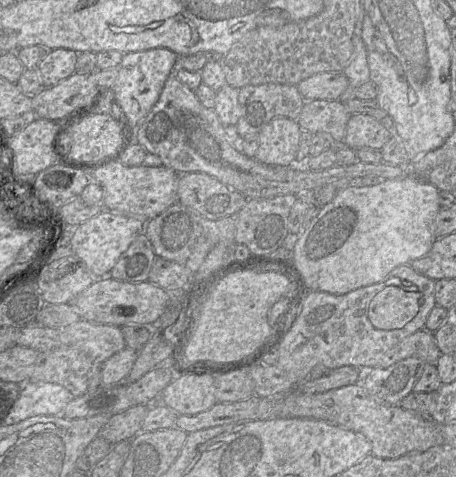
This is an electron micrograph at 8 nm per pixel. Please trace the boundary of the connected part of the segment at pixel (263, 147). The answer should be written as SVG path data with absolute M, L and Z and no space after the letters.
M275 117L261 129L254 158L270 166L293 165L300 141L301 127L297 119Z

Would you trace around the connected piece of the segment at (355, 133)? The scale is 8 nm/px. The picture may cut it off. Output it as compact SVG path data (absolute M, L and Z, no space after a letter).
M357 113L348 120L343 144L356 153L362 147L381 150L390 137L390 132L375 118L367 113Z

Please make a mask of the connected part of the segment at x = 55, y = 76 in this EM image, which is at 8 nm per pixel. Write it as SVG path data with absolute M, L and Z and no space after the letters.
M64 48L49 51L48 55L37 65L42 87L48 88L69 78L75 73L78 53Z

